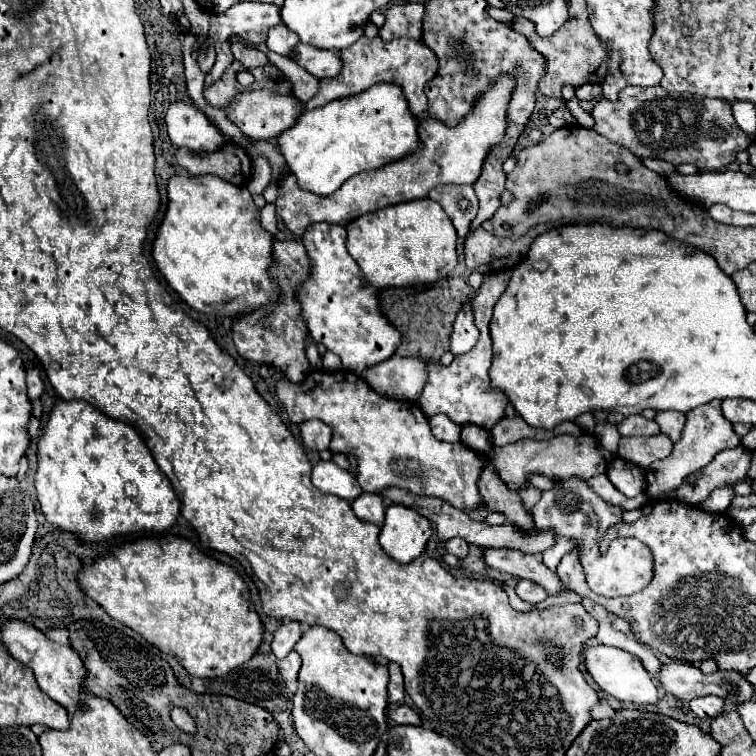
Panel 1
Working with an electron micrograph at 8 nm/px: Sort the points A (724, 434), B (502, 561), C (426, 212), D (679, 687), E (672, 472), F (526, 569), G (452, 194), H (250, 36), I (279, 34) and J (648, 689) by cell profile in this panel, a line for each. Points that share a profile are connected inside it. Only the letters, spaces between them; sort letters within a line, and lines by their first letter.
A E
B F
C
D
G
H
I
J

